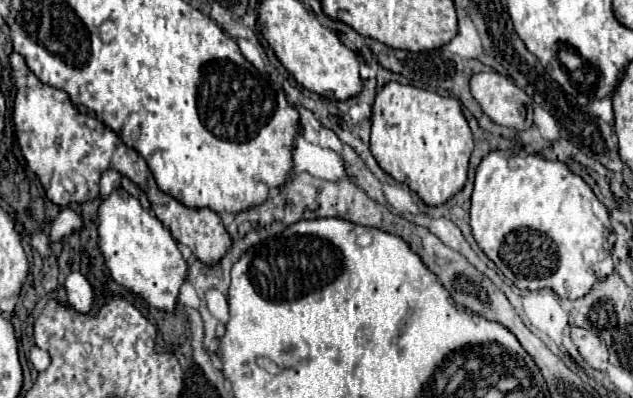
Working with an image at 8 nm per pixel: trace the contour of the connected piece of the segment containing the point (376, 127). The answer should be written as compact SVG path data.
M389 82L373 102L371 112L371 154L377 164L397 182L407 184L427 206L437 206L455 196L467 180L473 134L455 98Z

